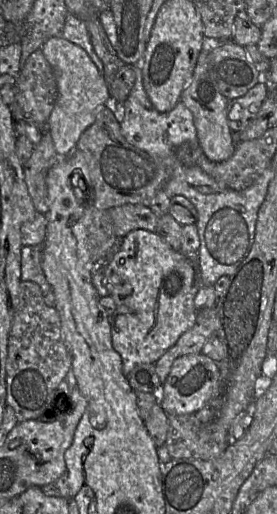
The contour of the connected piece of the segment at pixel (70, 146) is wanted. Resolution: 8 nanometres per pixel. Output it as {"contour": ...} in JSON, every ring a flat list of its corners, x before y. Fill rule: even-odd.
{"contour":[[57,36,48,39,42,51,53,69,58,87,58,97,48,121,48,132,57,153,66,158,74,153,81,135,95,122,101,110,111,105,110,89,103,74,80,46]]}

